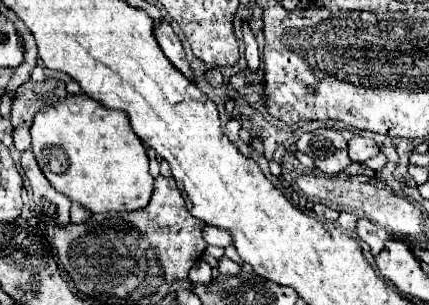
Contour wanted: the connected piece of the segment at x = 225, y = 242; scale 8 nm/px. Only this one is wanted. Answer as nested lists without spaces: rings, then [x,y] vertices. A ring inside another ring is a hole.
[[[206,226],[204,228],[204,240],[208,244],[214,244],[214,246],[220,246],[220,248],[226,248],[232,244],[232,234],[226,232],[224,228],[218,228],[218,226]]]

